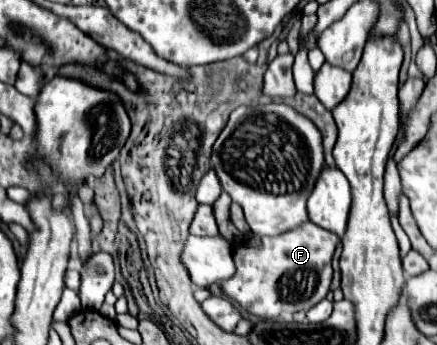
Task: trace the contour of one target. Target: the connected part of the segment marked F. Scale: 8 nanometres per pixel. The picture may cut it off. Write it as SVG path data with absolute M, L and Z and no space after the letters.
M307 221L301 225L301 229L283 233L283 237L263 237L259 245L253 245L249 241L237 243L233 249L233 261L235 261L235 275L229 279L219 281L221 293L231 299L233 303L239 303L243 311L257 315L257 317L279 317L285 311L309 311L313 305L317 305L321 299L325 299L329 285L331 285L331 257L339 243L339 237L313 225Z

